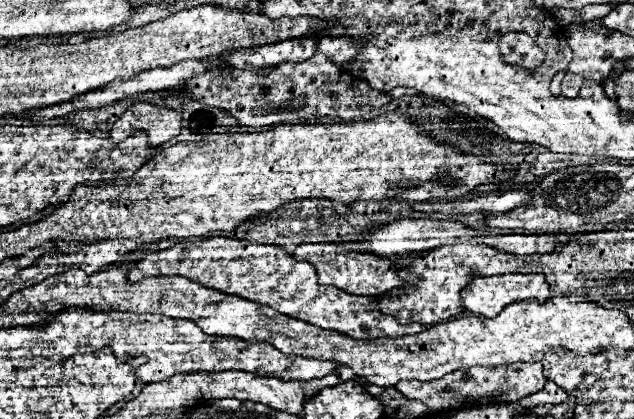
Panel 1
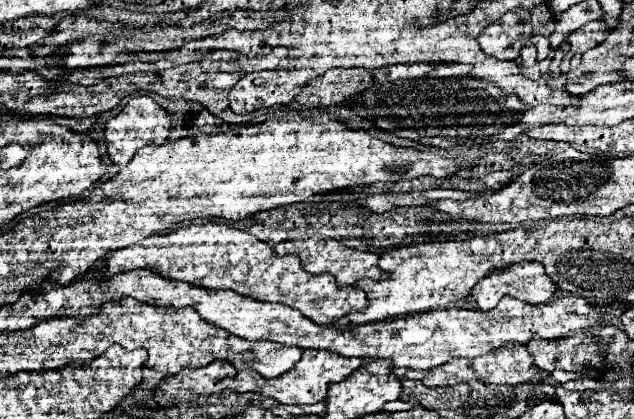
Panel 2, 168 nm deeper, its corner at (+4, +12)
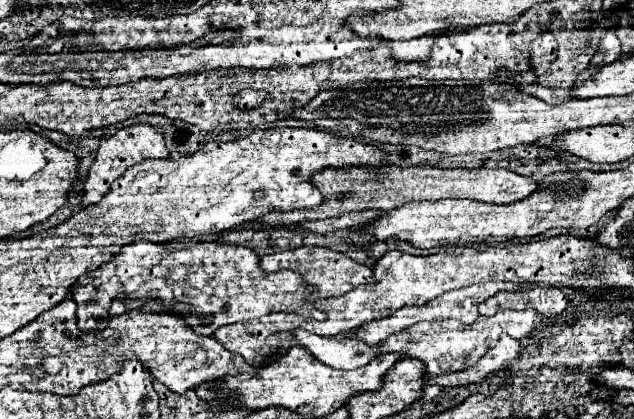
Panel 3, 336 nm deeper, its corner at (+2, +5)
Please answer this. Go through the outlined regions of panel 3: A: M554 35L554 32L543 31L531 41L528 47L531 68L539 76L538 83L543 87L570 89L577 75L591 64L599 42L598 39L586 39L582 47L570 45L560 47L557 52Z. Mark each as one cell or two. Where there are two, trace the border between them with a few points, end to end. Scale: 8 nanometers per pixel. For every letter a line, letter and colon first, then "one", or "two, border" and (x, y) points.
A: two, border (556, 51), (555, 59), (543, 74), (539, 76)

